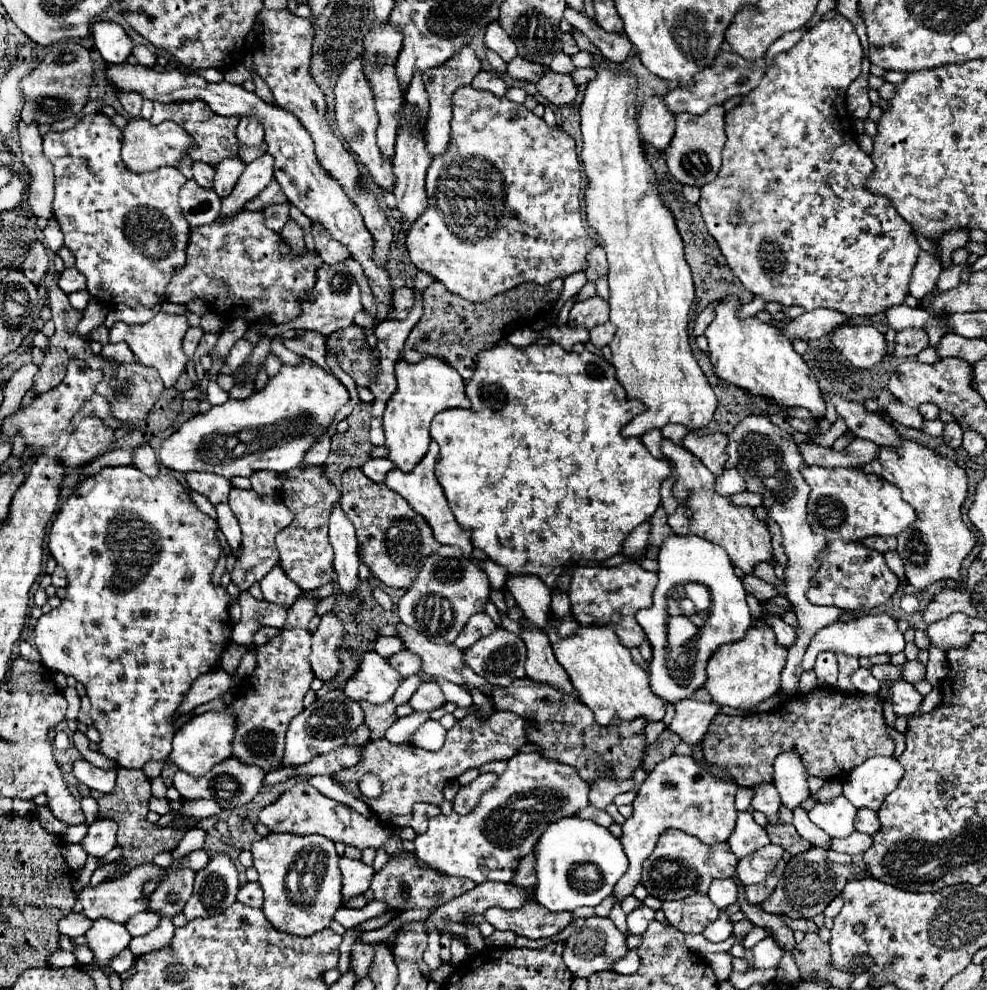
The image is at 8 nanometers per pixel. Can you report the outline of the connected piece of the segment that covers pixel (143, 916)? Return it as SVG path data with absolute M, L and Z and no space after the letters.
M142 911L140 915L134 915L132 921L126 923L126 927L128 927L128 931L130 931L132 937L136 937L136 935L146 935L146 933L150 933L152 929L158 927L160 919L162 919L162 915L160 915L158 911Z

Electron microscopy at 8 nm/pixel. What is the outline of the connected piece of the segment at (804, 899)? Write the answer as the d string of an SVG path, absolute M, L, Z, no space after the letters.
M812 847L806 853L794 855L786 863L786 869L784 869L774 893L760 907L764 911L768 911L768 913L774 913L774 915L784 913L784 915L790 915L794 919L798 919L798 917L814 917L814 915L822 913L836 895L842 893L844 885L848 883L850 875L854 875L854 873L860 873L860 869L854 867L854 865L850 865L850 867L836 865L826 857L826 849Z

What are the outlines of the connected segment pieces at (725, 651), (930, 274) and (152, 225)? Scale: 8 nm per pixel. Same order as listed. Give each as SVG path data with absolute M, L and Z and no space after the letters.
M750 627L744 639L730 645L722 645L706 665L706 691L716 705L728 705L732 709L754 709L762 701L780 691L780 671L786 663L786 649L778 647L774 631L768 627Z
M922 251L918 255L918 263L910 279L910 295L922 299L926 293L930 293L936 287L940 273L942 273L942 265L938 263L938 259L932 253Z
M104 113L86 115L72 129L44 135L44 155L54 165L54 189L56 197L52 203L54 219L64 233L64 245L76 257L76 269L88 279L88 293L106 303L124 303L134 307L136 301L154 307L162 303L166 285L172 273L186 265L186 247L190 225L178 205L178 193L186 183L186 177L174 169L164 167L150 173L132 173L120 159L122 131Z

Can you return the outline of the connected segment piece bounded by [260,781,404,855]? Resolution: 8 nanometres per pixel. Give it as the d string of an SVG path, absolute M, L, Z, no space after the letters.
M300 781L296 783L292 789L288 789L286 793L282 793L272 805L264 807L260 811L260 821L274 833L298 833L298 835L324 835L332 841L342 841L346 845L354 845L358 849L378 849L384 847L388 855L398 855L404 851L402 841L396 837L388 837L390 829L386 825L382 825L382 821L378 821L378 817L364 817L358 811L330 799L324 797L320 791L316 791L310 783Z

